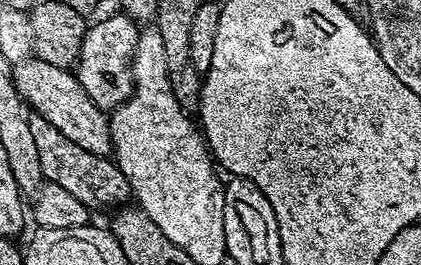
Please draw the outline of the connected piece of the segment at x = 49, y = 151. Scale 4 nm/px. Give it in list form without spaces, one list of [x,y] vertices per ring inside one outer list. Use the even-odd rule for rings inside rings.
[[[35,115],[30,119],[30,131],[38,146],[38,163],[42,163],[45,182],[58,184],[63,190],[70,191],[78,202],[92,211],[96,211],[99,205],[123,206],[127,202],[124,200],[132,197],[132,188],[126,175],[122,175],[111,156],[99,157],[78,147],[78,143],[70,143],[70,139],[66,139],[66,135],[62,135],[54,123],[46,123],[46,119]]]

